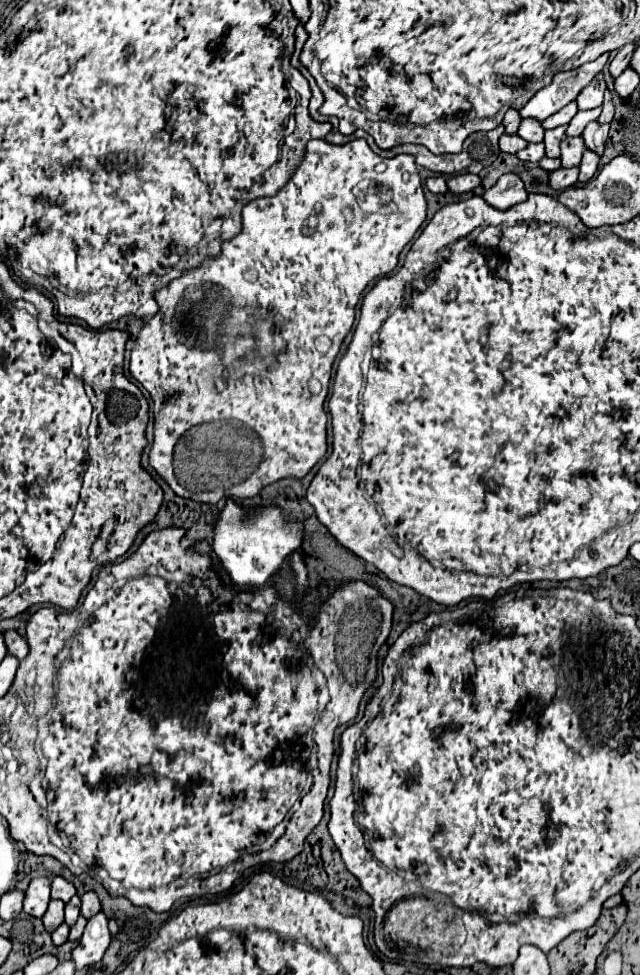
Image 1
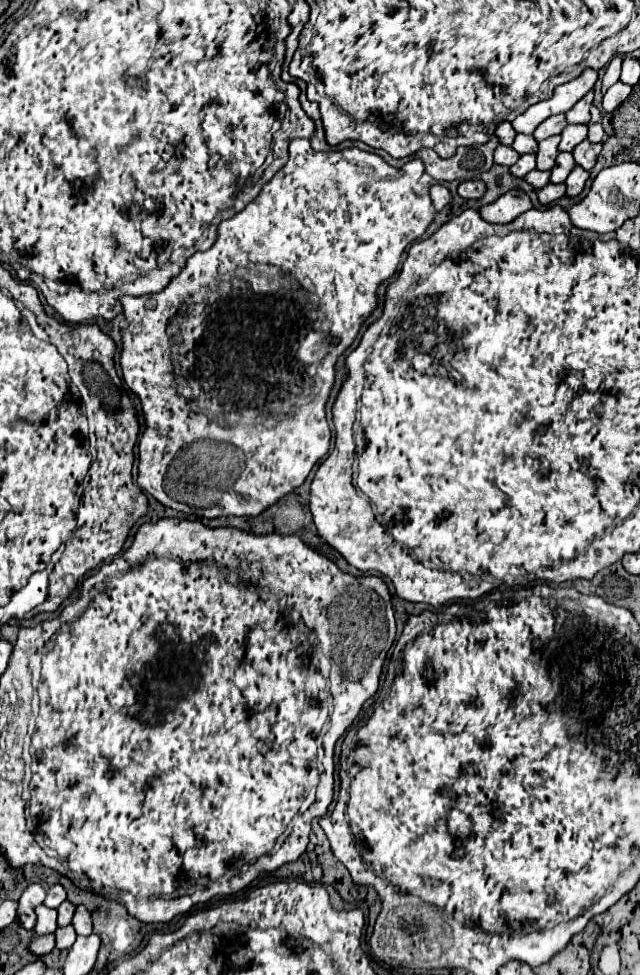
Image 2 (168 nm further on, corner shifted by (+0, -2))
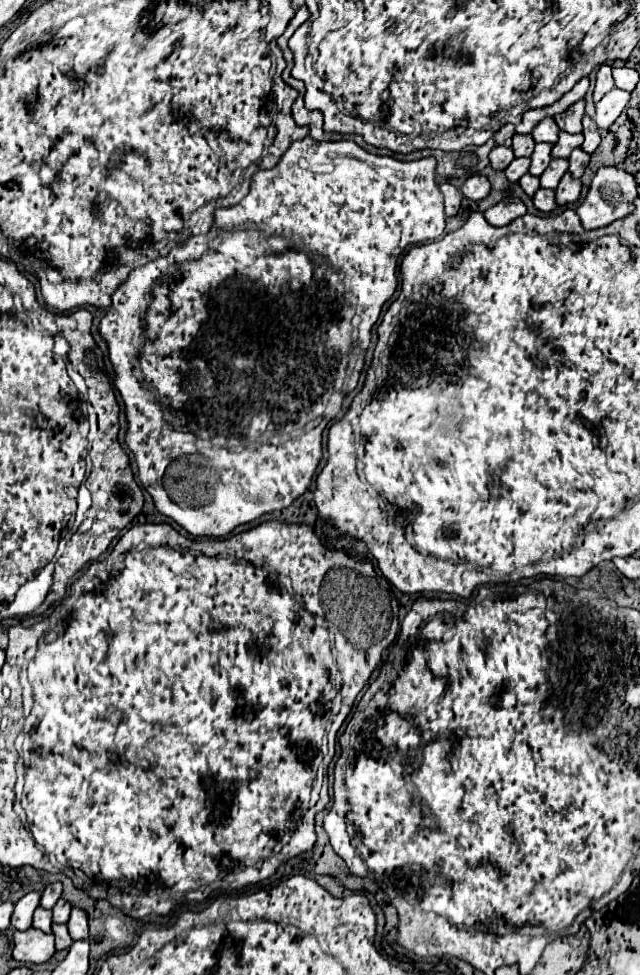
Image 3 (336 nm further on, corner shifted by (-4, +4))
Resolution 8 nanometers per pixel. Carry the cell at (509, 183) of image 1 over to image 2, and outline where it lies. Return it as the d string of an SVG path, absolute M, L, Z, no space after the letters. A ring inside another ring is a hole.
M508 190L508 194L502 194L496 202L482 206L480 216L494 224L508 224L530 208L532 208L532 202L528 194L524 194L522 190Z

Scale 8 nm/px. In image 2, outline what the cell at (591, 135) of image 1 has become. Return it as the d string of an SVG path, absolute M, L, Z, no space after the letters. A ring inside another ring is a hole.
M588 138L582 140L576 148L574 148L574 160L578 166L586 168L586 170L592 170L592 166L596 164L596 156L600 154L602 150L602 144L592 144Z

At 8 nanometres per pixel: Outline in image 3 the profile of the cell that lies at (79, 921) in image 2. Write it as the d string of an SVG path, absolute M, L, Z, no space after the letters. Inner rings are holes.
M72 908L72 914L70 914L66 926L68 926L72 940L86 940L88 938L88 916L84 910Z

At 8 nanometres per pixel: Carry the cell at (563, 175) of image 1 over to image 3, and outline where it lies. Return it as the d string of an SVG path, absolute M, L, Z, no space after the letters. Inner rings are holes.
M540 188L540 190L534 194L532 202L534 202L536 210L540 210L540 212L552 212L552 210L556 208L554 190L544 190L544 188Z

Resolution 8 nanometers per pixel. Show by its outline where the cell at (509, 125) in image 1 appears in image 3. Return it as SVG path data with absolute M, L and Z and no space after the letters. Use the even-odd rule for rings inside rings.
M506 124L506 126L502 126L502 128L494 134L494 140L496 140L496 144L500 144L500 146L510 146L510 144L512 144L512 136L514 136L514 126L512 126L512 124Z

